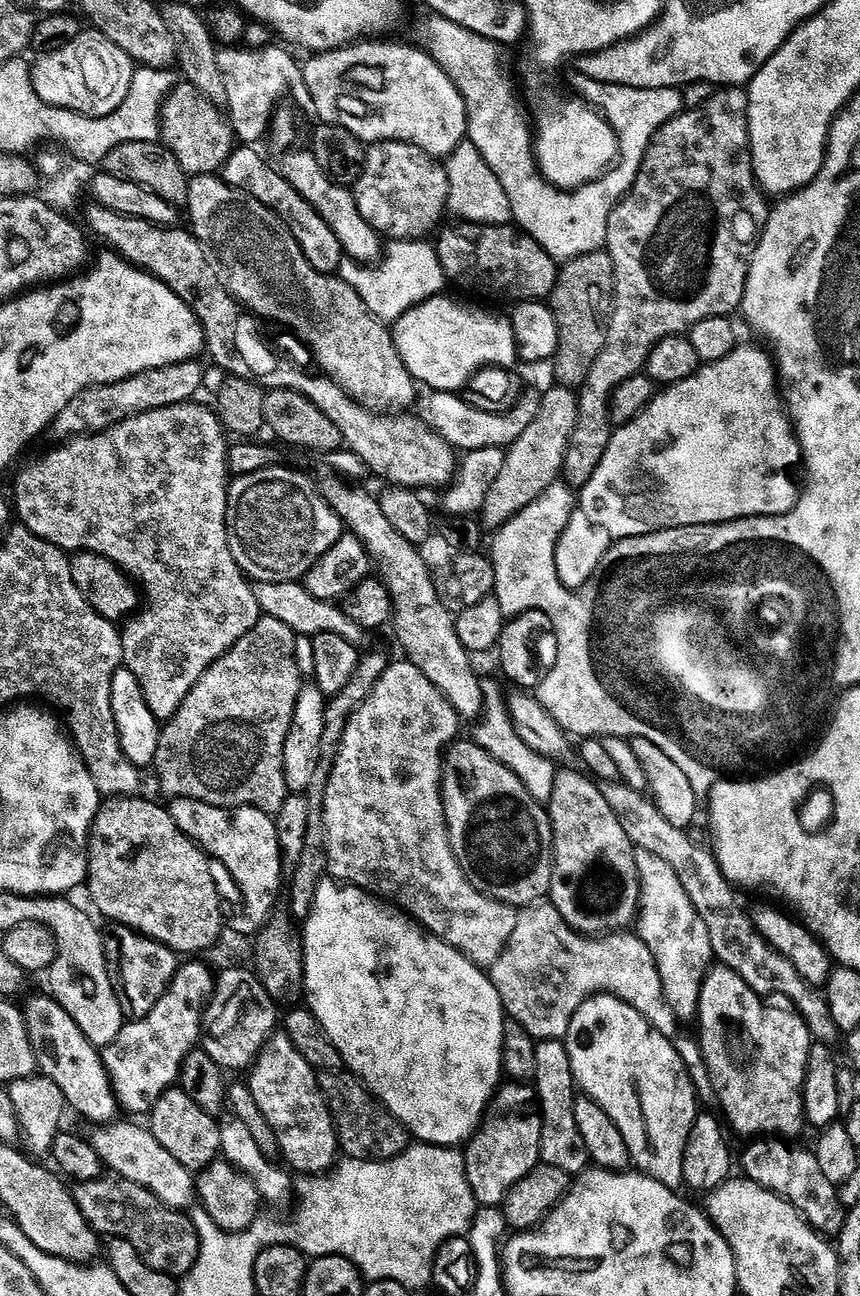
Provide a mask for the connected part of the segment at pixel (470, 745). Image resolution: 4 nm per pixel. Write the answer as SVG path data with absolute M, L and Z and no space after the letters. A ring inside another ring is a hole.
M457 739L444 757L444 785L442 786L444 817L448 827L450 846L458 858L458 866L462 866L462 870L467 876L525 876L528 872L532 872L532 811L538 808L536 796L528 789L528 786L530 786L529 781L520 777L518 773L512 772L507 763L495 755L492 757L482 745L464 739Z

